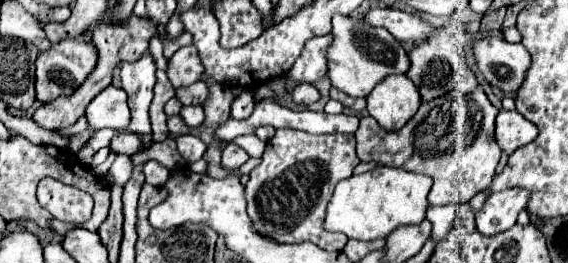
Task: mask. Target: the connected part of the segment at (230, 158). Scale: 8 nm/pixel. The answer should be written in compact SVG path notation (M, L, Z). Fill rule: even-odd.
M229 143L227 147L225 147L225 151L223 151L223 157L221 157L221 167L223 169L239 169L245 161L249 159L249 155L247 155L247 151L243 151L241 147L237 147L235 143Z

